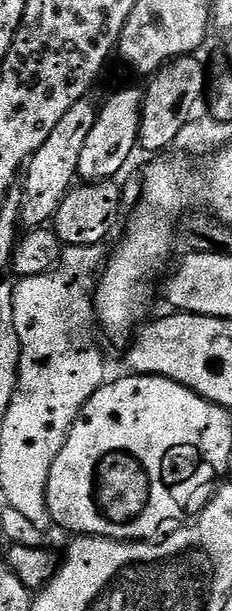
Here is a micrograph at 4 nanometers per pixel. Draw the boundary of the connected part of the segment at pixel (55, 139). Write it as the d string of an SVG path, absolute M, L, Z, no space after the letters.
M80 102L60 122L56 122L56 130L48 134L48 142L36 150L36 154L30 157L26 176L26 209L20 212L20 220L27 229L33 230L53 221L54 215L58 213L60 202L75 187L79 179L78 167L88 136L92 134L92 128L98 121L99 109L93 108L90 102Z

